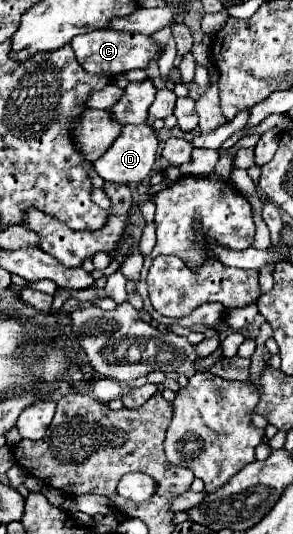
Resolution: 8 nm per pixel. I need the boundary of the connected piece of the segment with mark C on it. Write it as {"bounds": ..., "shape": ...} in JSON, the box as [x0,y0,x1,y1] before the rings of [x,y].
{"bounds":[70,30,158,74],"shape":[[[92,30],[86,34],[76,36],[70,42],[74,54],[82,68],[90,74],[122,74],[132,68],[146,68],[152,58],[158,58],[158,46],[150,40],[150,36],[140,36],[134,32],[120,32],[120,30]]]}

